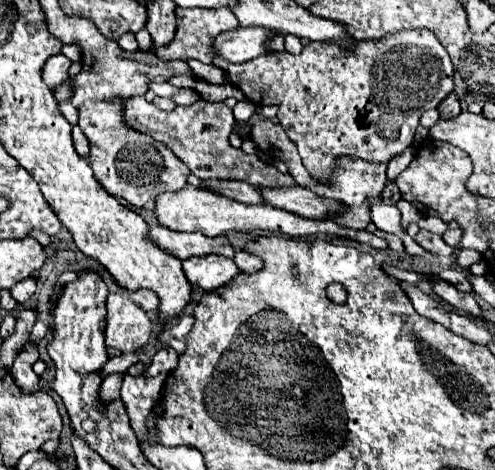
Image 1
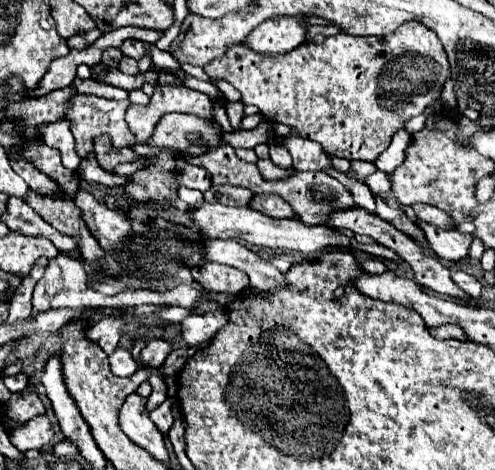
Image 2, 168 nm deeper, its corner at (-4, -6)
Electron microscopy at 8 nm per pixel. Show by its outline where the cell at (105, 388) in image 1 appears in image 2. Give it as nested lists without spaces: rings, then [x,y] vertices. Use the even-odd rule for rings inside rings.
[[[118,348],[118,352],[114,352],[110,356],[110,364],[112,364],[112,372],[116,376],[120,376],[120,378],[132,376],[136,372],[136,368],[138,368],[136,362],[134,362],[134,358],[132,358],[132,354],[126,352],[126,350],[122,350],[122,348]]]

